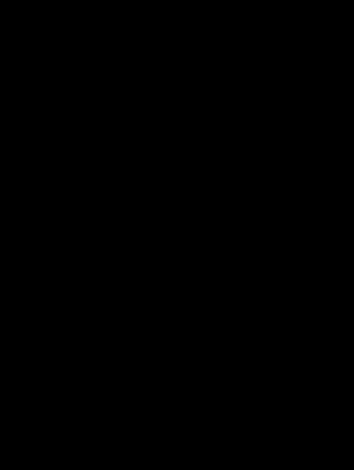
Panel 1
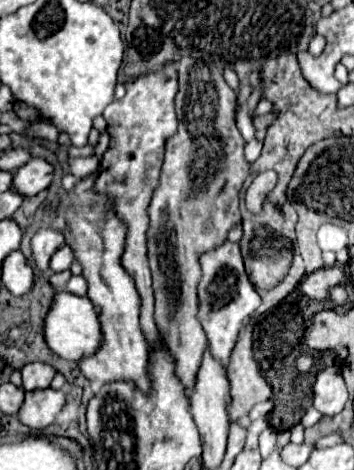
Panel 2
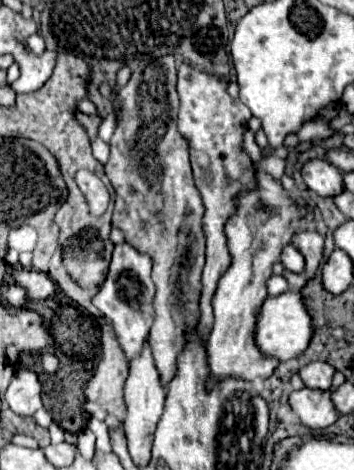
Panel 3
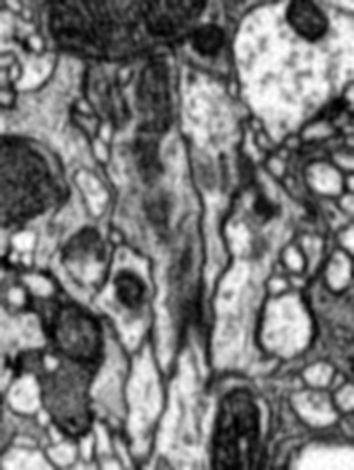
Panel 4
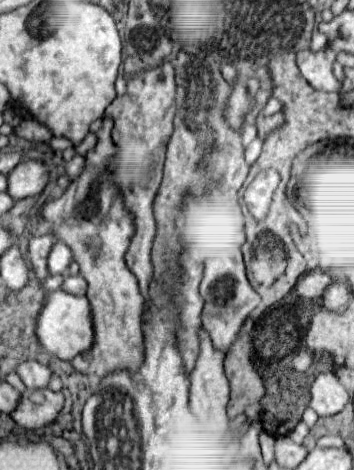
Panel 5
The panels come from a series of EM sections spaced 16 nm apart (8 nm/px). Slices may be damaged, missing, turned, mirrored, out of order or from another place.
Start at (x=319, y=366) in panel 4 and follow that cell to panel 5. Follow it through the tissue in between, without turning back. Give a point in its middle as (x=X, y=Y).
(x=34, y=375)

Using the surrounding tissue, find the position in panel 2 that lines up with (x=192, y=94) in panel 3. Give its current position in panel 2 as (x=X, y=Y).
(x=161, y=94)

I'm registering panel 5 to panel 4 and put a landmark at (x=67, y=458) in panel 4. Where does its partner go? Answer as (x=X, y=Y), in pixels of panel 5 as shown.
(x=286, y=458)

